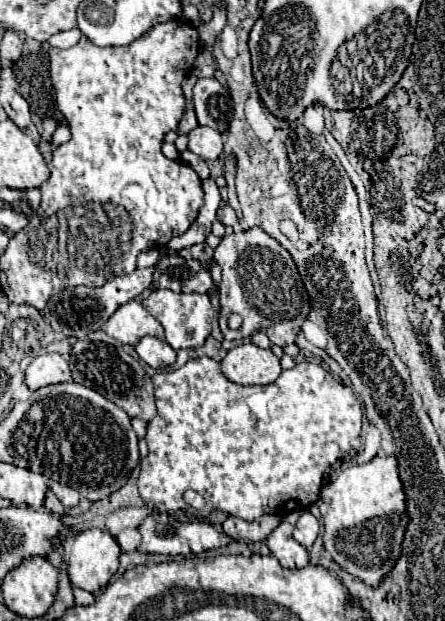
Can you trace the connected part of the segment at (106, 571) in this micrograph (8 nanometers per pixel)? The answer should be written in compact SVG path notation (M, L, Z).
M85 529L75 537L67 565L71 587L99 593L119 567L121 549L117 541L101 529Z

